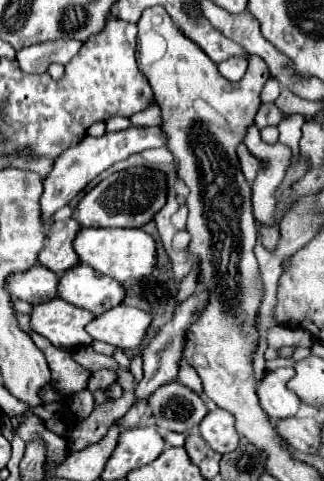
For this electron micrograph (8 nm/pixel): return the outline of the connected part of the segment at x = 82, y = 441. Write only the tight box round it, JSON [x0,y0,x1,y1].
[69,368,135,450]

